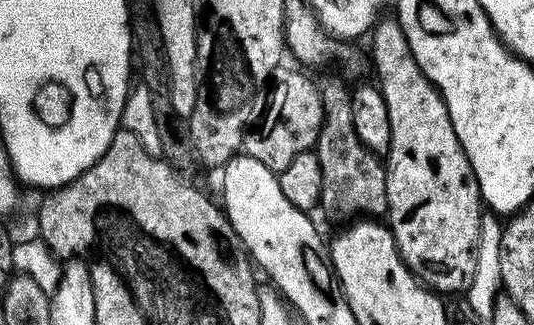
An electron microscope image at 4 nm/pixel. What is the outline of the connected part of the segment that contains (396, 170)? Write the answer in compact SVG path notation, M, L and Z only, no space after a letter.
M378 19L371 29L373 64L377 67L376 87L387 102L387 118L391 118L391 146L384 157L387 178L387 227L392 232L401 261L426 288L438 293L465 294L475 276L480 226L483 223L483 201L471 162L451 126L445 99L430 84L411 54L411 46L396 19Z

